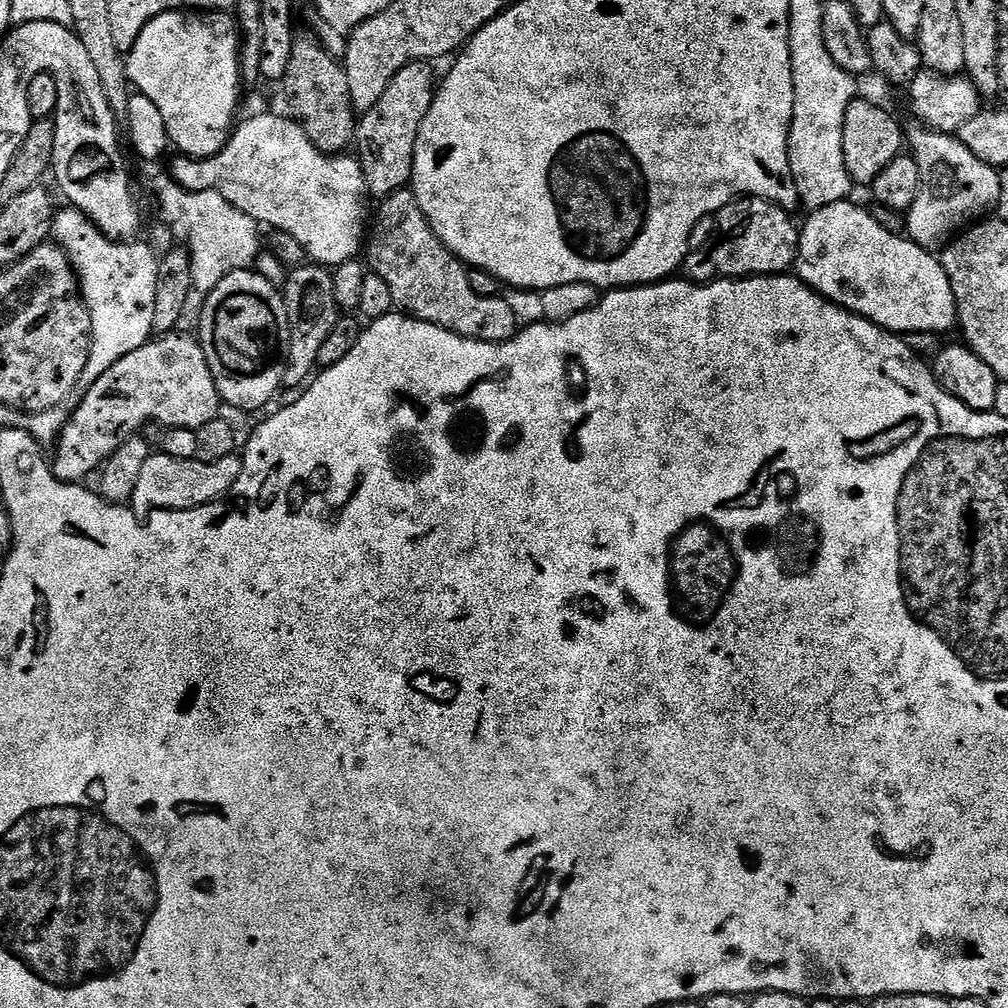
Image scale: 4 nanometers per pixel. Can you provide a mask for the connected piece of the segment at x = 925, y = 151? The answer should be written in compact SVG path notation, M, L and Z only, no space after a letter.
M929 136L916 141L911 150L919 168L918 195L905 215L907 237L929 252L941 249L975 220L985 217L1000 194L999 173L979 161L967 147L943 148L945 137Z

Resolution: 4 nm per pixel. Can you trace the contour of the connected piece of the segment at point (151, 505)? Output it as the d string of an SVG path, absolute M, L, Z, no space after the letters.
M152 454L146 466L142 466L134 500L147 510L188 512L191 508L201 508L203 504L223 501L231 493L234 482L238 482L238 474L242 474L242 460L236 454L209 464L195 458L175 460L172 456Z

